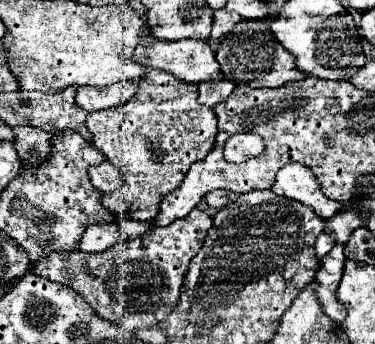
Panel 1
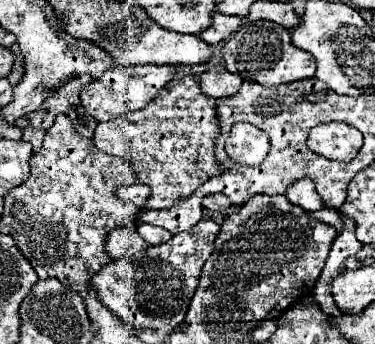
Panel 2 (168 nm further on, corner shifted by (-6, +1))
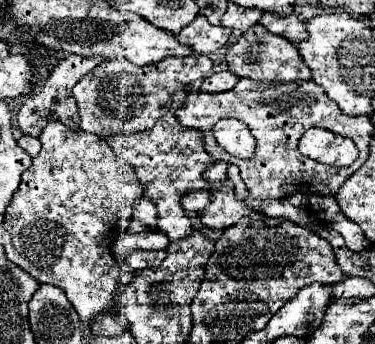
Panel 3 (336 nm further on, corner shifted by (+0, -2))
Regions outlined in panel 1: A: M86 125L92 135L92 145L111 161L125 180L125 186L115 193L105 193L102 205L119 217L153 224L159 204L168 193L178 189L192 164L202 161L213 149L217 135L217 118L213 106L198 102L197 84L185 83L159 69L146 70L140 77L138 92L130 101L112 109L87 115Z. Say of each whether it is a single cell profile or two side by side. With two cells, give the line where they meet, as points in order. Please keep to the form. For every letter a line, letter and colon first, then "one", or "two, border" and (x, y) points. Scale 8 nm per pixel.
A: one

